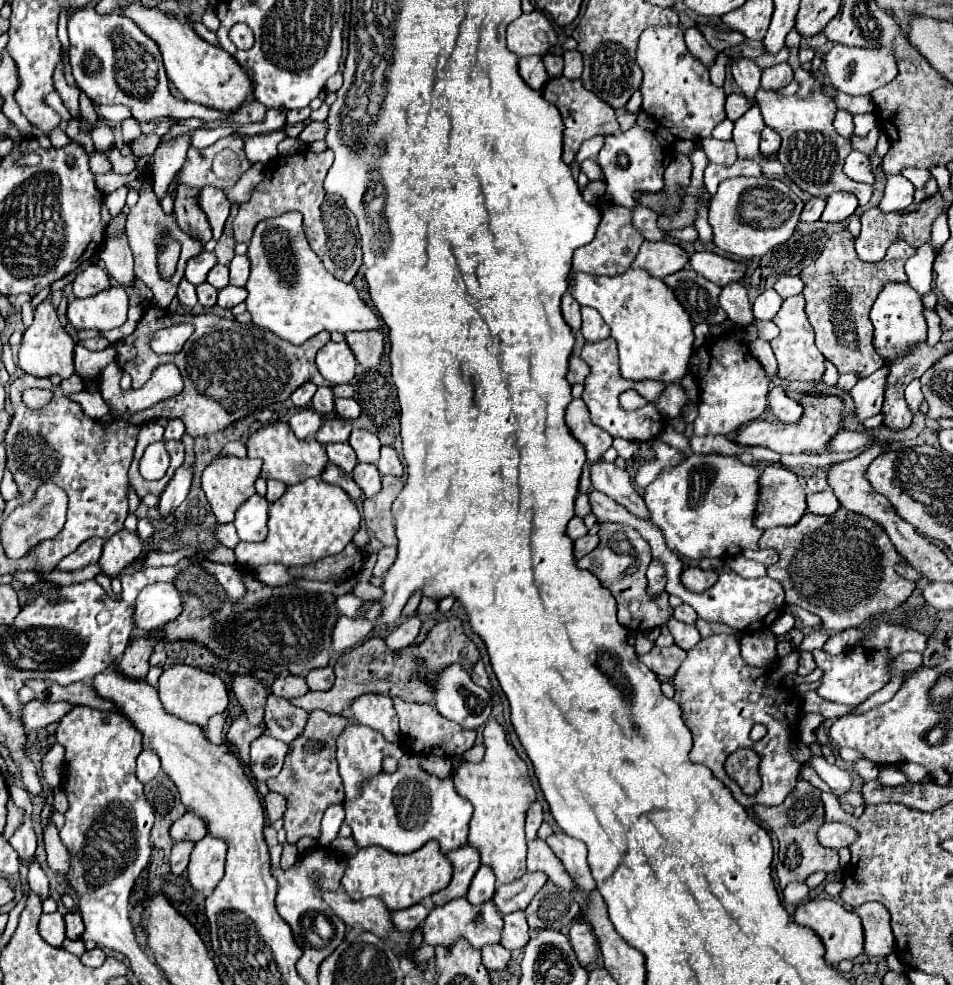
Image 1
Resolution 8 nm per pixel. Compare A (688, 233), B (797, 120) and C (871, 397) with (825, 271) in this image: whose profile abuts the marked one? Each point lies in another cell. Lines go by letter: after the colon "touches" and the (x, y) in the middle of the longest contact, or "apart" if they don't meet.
A: apart
B: apart
C: touches (872, 373)

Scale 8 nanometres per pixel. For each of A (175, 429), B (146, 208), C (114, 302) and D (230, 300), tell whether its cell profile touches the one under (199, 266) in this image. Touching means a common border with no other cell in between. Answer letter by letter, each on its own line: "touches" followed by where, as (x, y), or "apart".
A: apart
B: touches (188, 260)
C: apart
D: apart

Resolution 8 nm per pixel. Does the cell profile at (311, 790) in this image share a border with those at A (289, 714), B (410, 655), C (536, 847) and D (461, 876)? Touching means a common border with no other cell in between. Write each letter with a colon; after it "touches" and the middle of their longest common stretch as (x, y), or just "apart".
A: touches (303, 730)
B: touches (326, 712)
C: apart
D: apart

